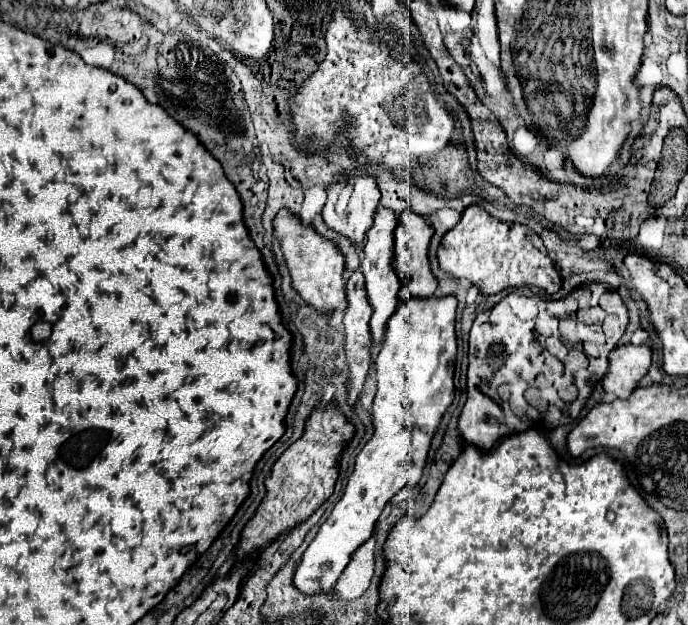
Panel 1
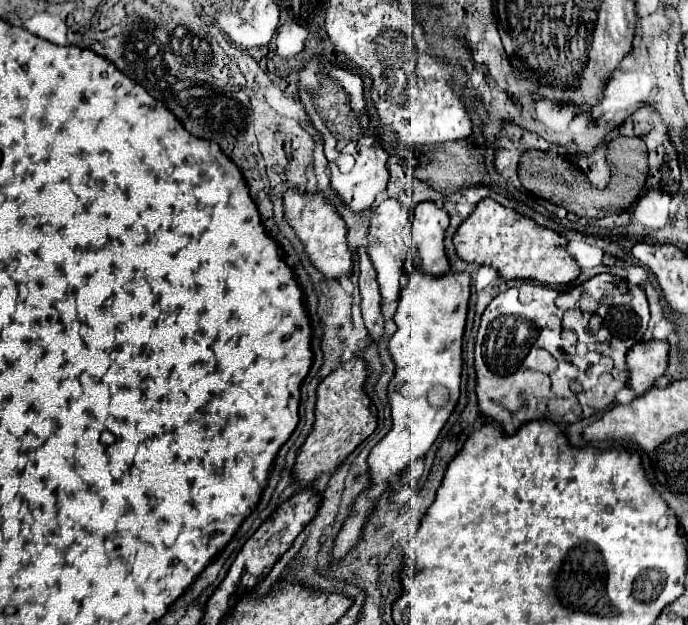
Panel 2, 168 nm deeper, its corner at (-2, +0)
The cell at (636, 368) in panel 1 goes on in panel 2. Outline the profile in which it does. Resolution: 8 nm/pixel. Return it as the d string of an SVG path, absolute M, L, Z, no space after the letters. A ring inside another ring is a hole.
M641 341L633 345L627 353L627 387L635 391L635 395L643 395L657 377L661 377L667 369L667 341Z

